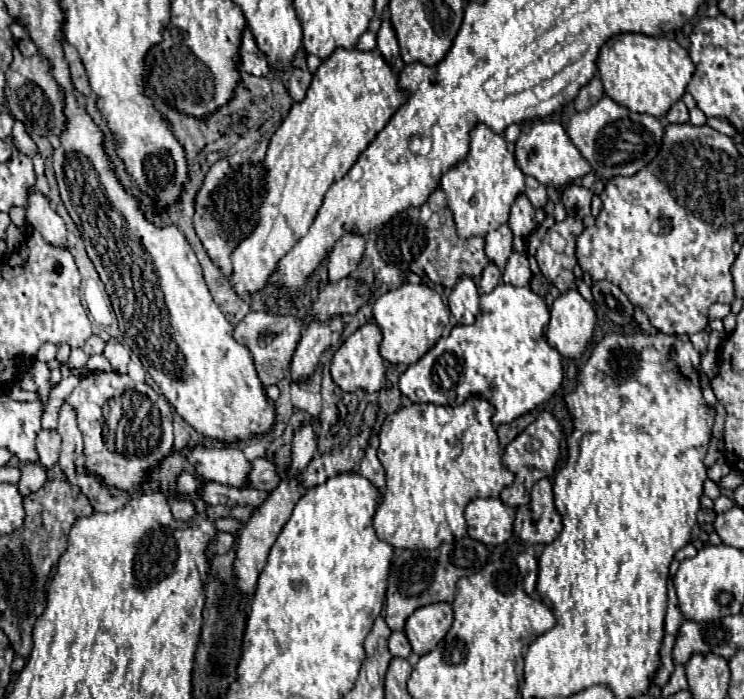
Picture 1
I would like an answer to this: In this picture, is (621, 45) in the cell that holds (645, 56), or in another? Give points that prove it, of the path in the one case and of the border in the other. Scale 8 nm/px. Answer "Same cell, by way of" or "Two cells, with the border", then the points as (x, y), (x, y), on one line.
Same cell, by way of (633, 50)

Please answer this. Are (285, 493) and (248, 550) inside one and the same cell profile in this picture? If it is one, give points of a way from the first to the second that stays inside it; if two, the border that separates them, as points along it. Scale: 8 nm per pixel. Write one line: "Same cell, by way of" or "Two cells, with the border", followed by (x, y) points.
Same cell, by way of (281, 507), (247, 538)

